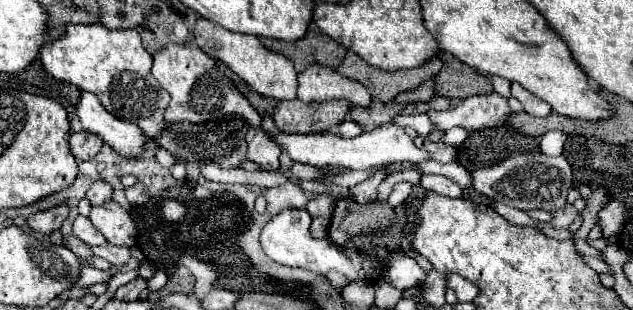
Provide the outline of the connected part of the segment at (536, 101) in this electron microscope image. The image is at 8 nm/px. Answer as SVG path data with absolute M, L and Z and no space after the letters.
M512 84L512 96L520 100L524 112L532 117L545 118L550 114L550 106L542 98L534 96L532 92L526 92L526 88L520 84Z

